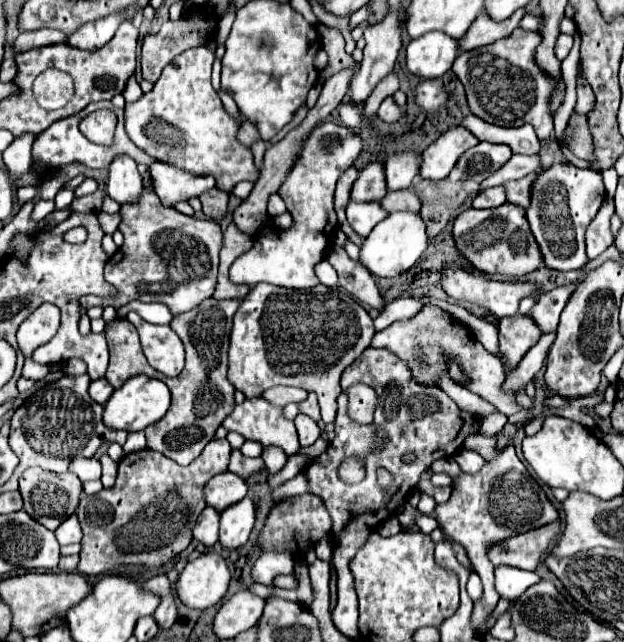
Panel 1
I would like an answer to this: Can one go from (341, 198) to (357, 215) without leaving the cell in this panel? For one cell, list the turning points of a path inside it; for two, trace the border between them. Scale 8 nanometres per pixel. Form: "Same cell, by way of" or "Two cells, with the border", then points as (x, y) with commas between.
Two cells, with the border (351, 202), (348, 203), (345, 214), (350, 227), (362, 239)

